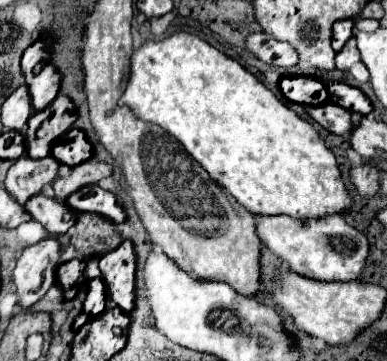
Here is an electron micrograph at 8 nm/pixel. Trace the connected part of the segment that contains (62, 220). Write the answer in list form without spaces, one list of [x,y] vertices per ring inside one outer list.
[[[42,193],[30,197],[24,207],[32,215],[32,219],[40,221],[44,229],[52,235],[66,233],[78,219],[78,211],[72,211],[70,207],[66,207],[64,201],[46,197]]]

